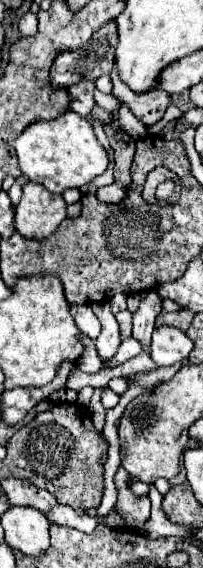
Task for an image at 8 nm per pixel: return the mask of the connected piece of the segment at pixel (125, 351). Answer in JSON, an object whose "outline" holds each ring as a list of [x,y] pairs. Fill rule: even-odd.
{"outline":[[[127,338],[127,340],[121,342],[117,354],[111,360],[105,362],[105,368],[113,368],[117,364],[123,364],[125,360],[129,360],[129,358],[133,358],[137,354],[141,354],[141,344],[137,344],[137,340],[133,340],[133,338]]]}

